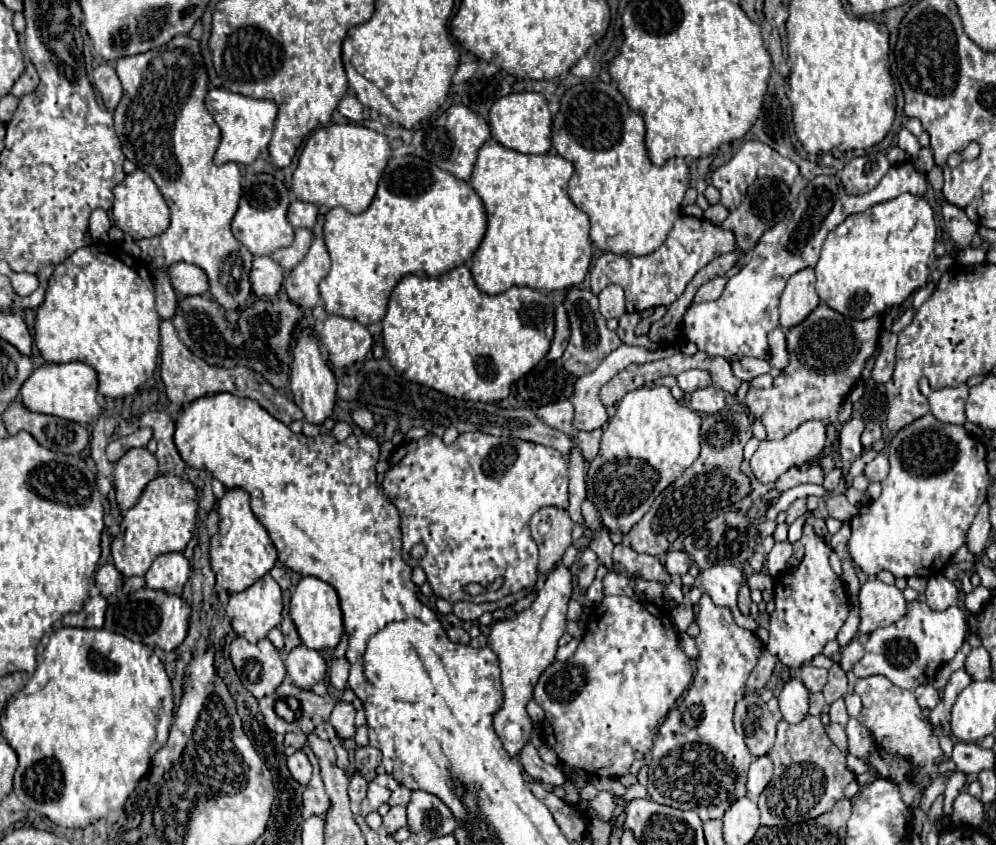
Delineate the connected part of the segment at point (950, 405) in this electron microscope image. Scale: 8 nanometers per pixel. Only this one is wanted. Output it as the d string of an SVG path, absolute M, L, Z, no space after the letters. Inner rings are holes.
M960 384L956 388L942 388L934 390L928 396L930 412L936 416L936 420L946 424L964 424L964 402L968 398L968 386Z

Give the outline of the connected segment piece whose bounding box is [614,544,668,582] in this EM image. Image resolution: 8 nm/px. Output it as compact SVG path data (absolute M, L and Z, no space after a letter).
M616 544L616 548L614 548L614 562L624 564L628 574L640 572L642 578L646 578L646 580L662 580L662 582L666 582L666 578L668 578L666 568L660 564L658 558L648 556L648 554L638 554L632 548L622 546L622 544Z

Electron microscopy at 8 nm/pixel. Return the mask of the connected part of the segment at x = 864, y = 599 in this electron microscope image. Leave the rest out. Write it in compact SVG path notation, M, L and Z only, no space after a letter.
M868 580L860 586L860 634L872 634L880 626L888 626L906 612L906 600L896 586L880 580Z

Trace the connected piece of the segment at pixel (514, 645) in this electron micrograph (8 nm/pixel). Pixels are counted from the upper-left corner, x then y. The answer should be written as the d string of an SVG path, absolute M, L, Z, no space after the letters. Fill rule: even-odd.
M558 564L554 568L554 572L550 572L546 576L532 606L522 610L512 620L494 622L494 626L490 630L488 646L498 656L500 670L502 670L502 686L504 686L504 706L494 716L494 730L510 756L516 756L522 750L522 746L530 740L532 722L526 714L526 702L532 698L532 690L534 690L540 674L554 662L554 656L558 650L558 640L566 632L566 610L568 610L570 596L572 596L572 574L568 568ZM510 724L516 724L520 728L522 738L506 738L504 732L506 732L506 726L510 726Z

